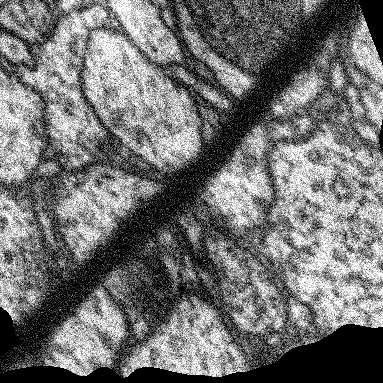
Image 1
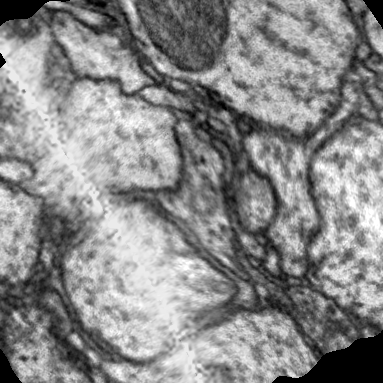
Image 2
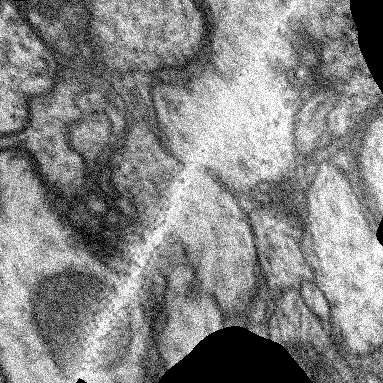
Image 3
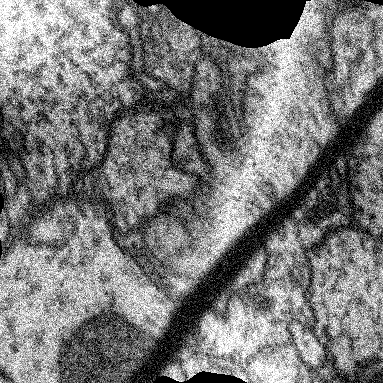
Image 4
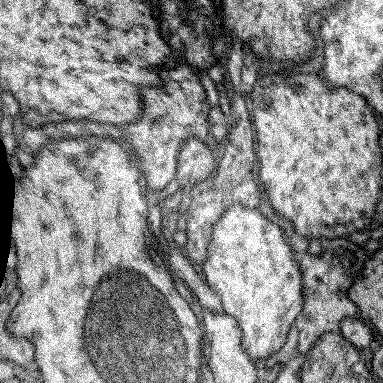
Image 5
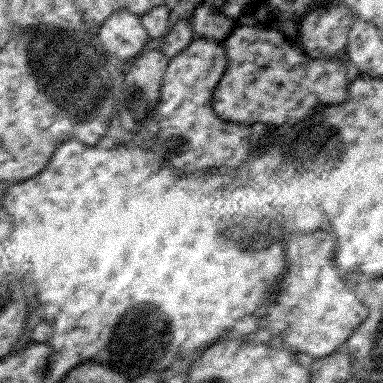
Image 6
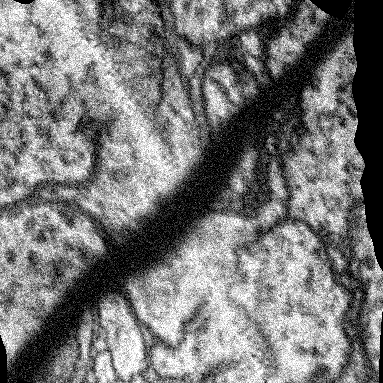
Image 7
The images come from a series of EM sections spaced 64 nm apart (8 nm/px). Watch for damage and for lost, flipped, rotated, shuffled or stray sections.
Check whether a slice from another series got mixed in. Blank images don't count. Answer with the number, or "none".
6

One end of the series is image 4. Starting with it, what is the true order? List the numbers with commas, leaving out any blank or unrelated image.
4, 7, 1, 5, 2, 3

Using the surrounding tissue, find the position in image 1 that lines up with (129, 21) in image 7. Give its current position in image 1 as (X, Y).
(259, 308)

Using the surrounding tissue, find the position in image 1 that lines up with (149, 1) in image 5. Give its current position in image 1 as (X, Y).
(288, 293)

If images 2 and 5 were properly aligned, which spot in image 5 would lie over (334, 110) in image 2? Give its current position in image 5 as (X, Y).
(56, 139)

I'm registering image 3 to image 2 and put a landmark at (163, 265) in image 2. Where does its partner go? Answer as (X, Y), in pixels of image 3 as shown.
(187, 125)

